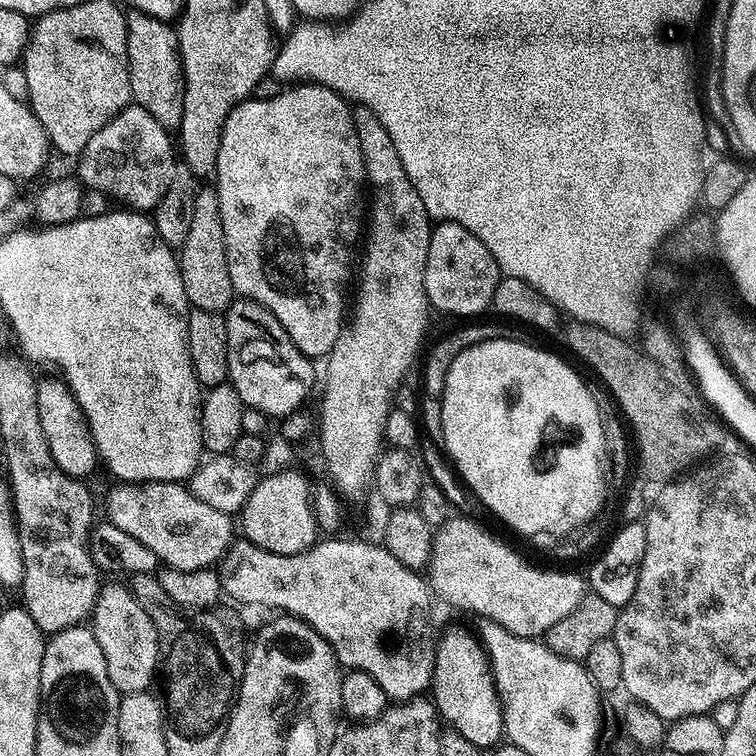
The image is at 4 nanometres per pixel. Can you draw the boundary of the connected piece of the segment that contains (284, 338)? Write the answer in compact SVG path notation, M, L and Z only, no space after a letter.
M236 298L229 306L224 321L228 339L228 380L240 395L242 404L254 410L262 410L262 414L266 414L269 418L276 418L276 416L285 418L292 413L299 413L303 409L300 407L303 406L304 399L312 392L312 383L315 380L317 383L318 372L316 376L315 370L312 369L313 361L304 356L298 350L298 346L294 346L290 334L286 334L278 318L274 318L270 310L255 304L252 300Z

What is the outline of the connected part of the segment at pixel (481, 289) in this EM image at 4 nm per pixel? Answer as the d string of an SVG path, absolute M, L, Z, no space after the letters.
M440 222L433 227L430 238L430 250L426 254L424 267L424 289L429 305L440 312L449 312L452 316L476 318L480 311L492 303L492 295L498 286L502 273L496 259L466 230L457 224Z

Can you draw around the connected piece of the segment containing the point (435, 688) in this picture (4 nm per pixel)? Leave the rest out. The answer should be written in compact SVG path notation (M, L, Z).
M452 628L441 635L436 653L436 673L430 690L441 721L447 727L458 730L474 746L492 750L504 736L504 715L496 679L492 677L492 664L483 644L475 635L467 636L460 628Z

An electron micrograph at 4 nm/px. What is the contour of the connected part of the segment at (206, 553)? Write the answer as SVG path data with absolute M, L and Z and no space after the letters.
M150 480L147 482L120 482L115 486L117 488L112 488L108 492L107 523L118 526L118 530L126 530L126 534L130 534L130 538L138 538L138 542L142 542L142 546L150 546L150 550L154 550L154 554L160 559L161 565L177 568L178 570L212 568L219 565L220 561L227 555L228 549L234 544L234 535L232 536L232 524L234 528L233 517L222 510L214 510L214 506L206 506L206 502L198 502L198 498L194 498L194 494L183 483L170 480Z

